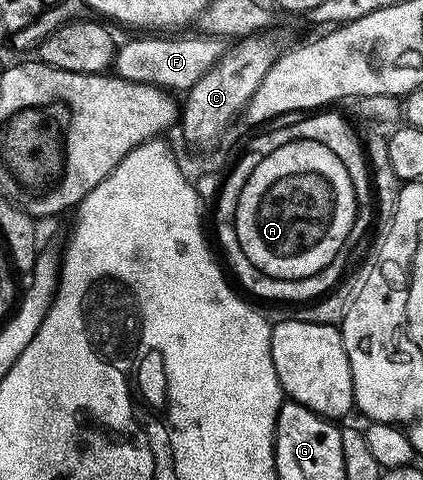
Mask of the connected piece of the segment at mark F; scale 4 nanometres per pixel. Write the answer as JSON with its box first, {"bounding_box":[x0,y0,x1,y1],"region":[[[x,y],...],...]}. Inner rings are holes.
{"bounding_box":[113,35,224,91],"region":[[[134,35],[131,41],[117,46],[113,72],[132,83],[155,85],[167,91],[187,91],[205,72],[221,59],[224,45],[217,36],[197,35]]]}

